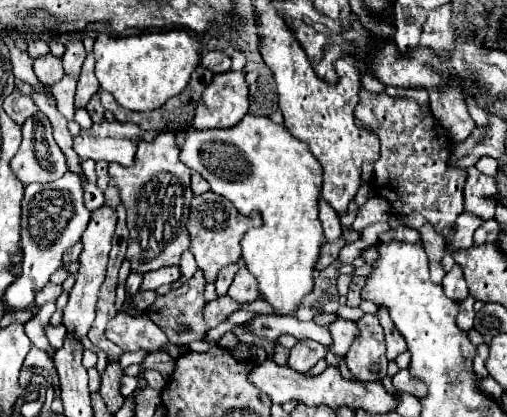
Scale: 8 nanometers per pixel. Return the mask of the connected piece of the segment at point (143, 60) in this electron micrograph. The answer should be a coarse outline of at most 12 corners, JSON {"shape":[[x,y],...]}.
{"shape":[[177,28],[95,38],[95,76],[123,108],[161,108],[201,60]]}

